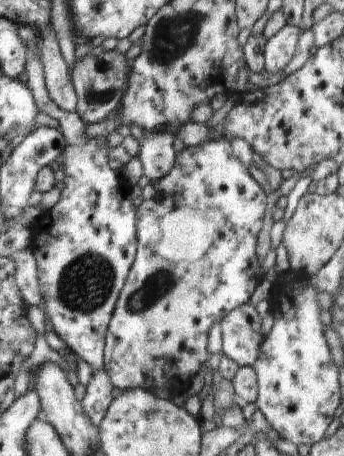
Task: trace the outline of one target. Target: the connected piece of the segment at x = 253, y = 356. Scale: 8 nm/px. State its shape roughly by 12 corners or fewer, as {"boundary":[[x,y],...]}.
{"boundary":[[246,303],[221,323],[221,351],[239,366],[262,353],[261,317]]}

